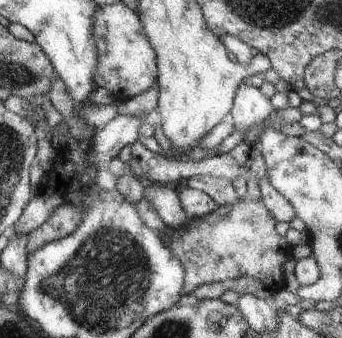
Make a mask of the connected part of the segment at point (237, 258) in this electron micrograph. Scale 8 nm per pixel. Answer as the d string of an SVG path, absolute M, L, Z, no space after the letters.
M249 196L240 198L234 205L224 205L214 209L210 214L191 218L183 227L172 230L171 233L162 234L165 245L178 257L183 264L186 273L184 294L192 295L194 288L200 284L220 282L227 278L238 276L252 276L260 278L268 288L276 284L276 280L282 280L284 276L284 264L292 257L292 246L285 237L276 232L278 221L272 216L262 197L253 202Z

